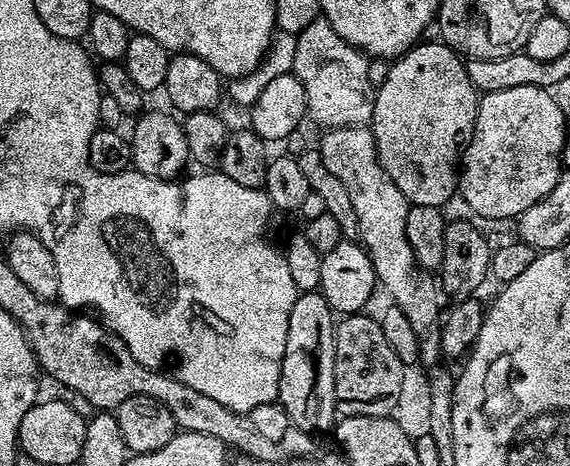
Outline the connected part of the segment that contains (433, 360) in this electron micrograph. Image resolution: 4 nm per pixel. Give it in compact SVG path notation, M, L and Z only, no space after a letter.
M365 125L327 129L321 134L322 142L316 147L324 159L324 167L340 179L344 191L348 191L348 199L352 203L352 211L356 211L358 237L374 268L374 275L379 286L386 288L389 300L408 318L412 331L416 331L416 339L420 343L419 362L424 366L434 365L443 360L442 351L442 318L444 316L443 298L440 296L440 285L434 281L429 272L423 269L413 254L412 246L405 234L410 202L392 183L392 179L384 171L378 158L378 148L373 128Z

